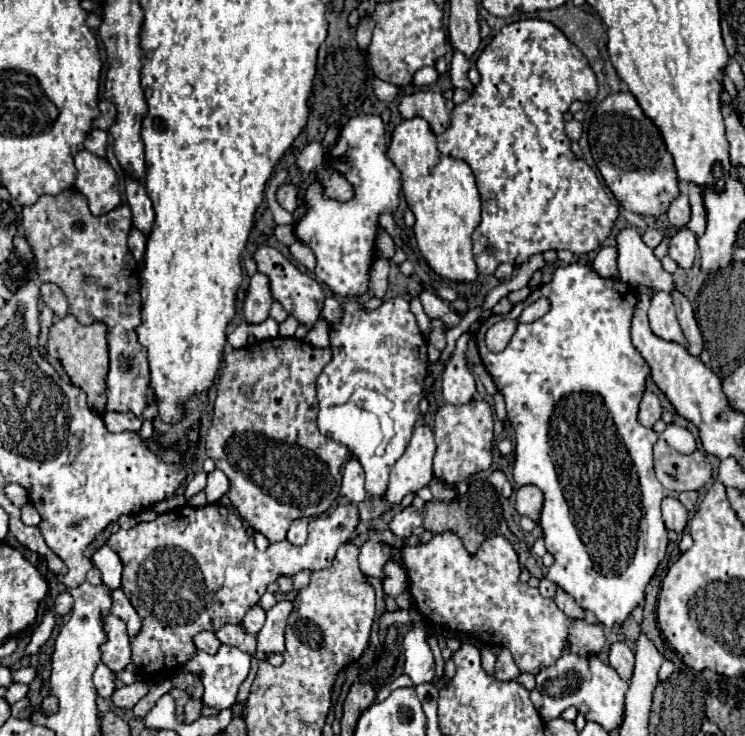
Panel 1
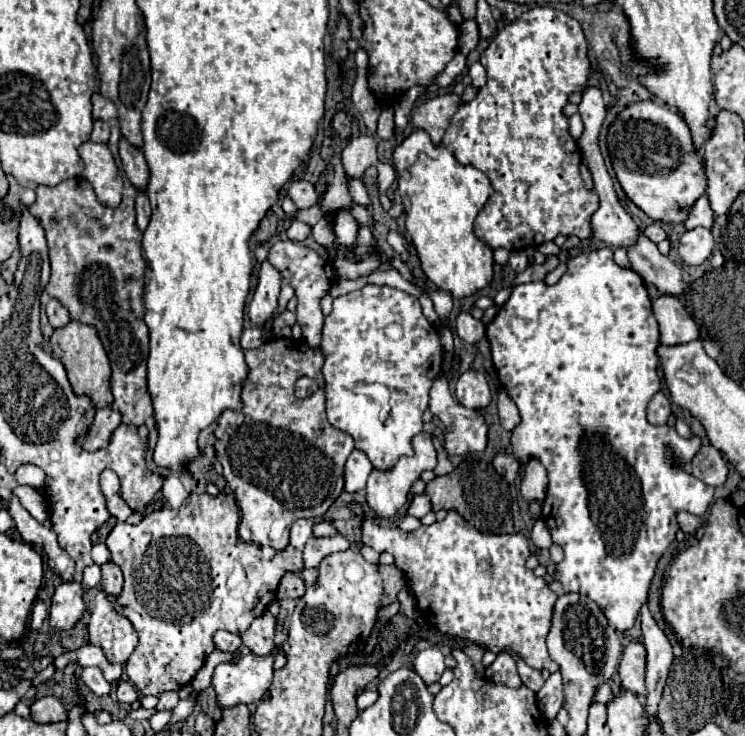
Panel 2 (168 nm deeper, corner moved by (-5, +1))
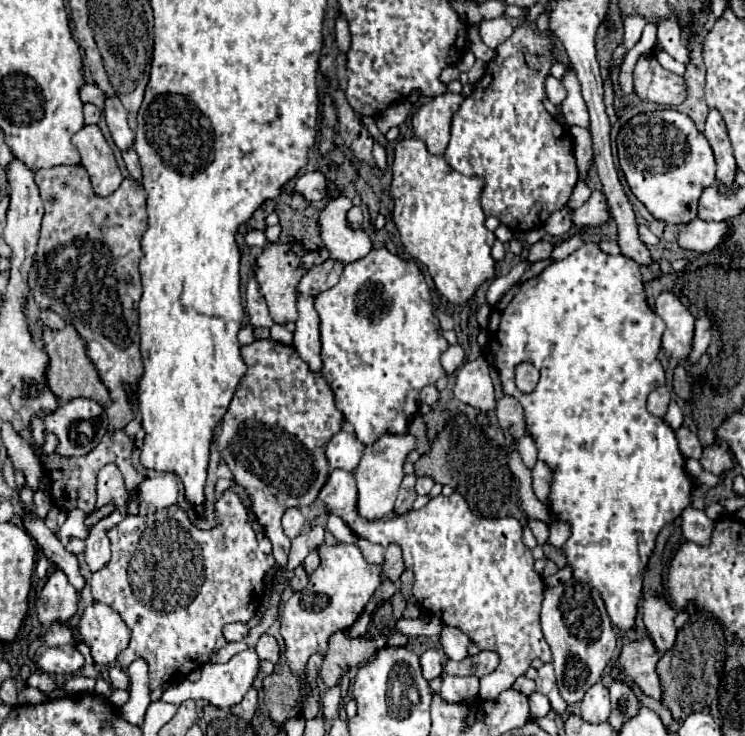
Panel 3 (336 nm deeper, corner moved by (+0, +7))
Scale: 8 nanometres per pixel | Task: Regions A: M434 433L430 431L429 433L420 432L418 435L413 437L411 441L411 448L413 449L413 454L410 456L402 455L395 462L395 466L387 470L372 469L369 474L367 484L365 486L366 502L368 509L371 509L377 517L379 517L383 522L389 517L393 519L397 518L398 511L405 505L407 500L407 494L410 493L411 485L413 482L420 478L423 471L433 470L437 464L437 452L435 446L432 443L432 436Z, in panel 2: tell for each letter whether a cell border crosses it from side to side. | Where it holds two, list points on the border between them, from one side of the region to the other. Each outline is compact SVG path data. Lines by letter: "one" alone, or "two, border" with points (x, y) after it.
A: one

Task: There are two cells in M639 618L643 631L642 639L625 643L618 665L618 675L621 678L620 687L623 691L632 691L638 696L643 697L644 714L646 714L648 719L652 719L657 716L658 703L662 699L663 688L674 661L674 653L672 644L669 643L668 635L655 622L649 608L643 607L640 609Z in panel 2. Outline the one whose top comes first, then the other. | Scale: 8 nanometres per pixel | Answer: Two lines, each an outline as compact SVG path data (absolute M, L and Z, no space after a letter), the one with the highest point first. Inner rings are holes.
M649 608L640 609L640 625L643 631L642 643L646 647L646 685L647 695L643 697L644 714L648 719L657 716L658 703L662 699L663 688L674 661L672 644L655 622Z
M642 640L627 641L618 665L622 690L632 691L640 697L647 695L646 647Z

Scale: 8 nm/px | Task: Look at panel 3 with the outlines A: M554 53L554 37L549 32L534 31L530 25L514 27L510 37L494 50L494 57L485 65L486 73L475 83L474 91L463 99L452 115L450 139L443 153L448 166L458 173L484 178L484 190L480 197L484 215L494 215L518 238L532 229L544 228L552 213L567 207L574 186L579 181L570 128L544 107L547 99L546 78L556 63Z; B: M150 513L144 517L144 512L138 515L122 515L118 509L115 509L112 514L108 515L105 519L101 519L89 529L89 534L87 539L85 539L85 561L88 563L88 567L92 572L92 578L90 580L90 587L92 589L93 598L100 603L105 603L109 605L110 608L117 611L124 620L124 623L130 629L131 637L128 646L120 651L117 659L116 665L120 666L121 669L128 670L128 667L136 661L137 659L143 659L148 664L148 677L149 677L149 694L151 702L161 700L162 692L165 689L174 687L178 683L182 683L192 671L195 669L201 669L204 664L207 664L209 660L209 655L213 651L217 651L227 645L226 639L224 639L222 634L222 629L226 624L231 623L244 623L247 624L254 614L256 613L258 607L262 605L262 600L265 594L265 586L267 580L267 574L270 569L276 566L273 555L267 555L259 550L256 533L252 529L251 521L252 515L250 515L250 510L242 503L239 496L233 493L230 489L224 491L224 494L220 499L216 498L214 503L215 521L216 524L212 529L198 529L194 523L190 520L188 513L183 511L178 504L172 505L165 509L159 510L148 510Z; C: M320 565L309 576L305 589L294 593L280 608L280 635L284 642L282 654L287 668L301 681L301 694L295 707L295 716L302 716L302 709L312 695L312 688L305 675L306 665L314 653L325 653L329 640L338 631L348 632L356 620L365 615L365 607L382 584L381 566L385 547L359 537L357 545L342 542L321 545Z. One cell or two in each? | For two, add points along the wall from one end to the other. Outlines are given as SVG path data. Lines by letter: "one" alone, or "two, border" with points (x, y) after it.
A: one
B: two, border (124, 517), (106, 532), (111, 555), (108, 563), (92, 574)
C: two, border (357, 545), (369, 562), (380, 566)

